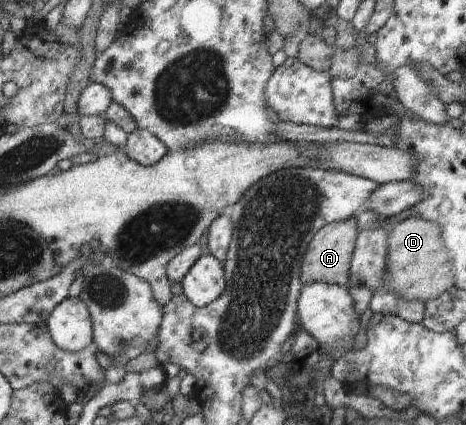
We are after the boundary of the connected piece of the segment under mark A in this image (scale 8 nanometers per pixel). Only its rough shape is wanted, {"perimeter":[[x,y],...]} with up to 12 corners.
{"perimeter":[[355,217],[324,225],[301,264],[302,285],[346,286]]}

